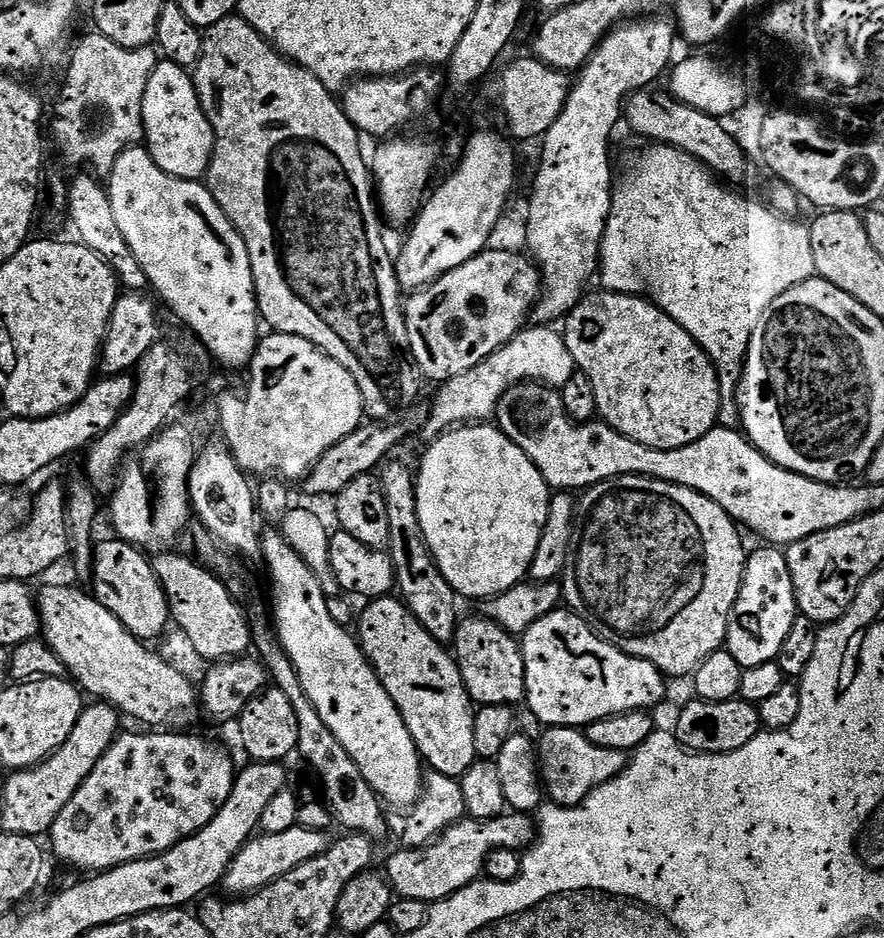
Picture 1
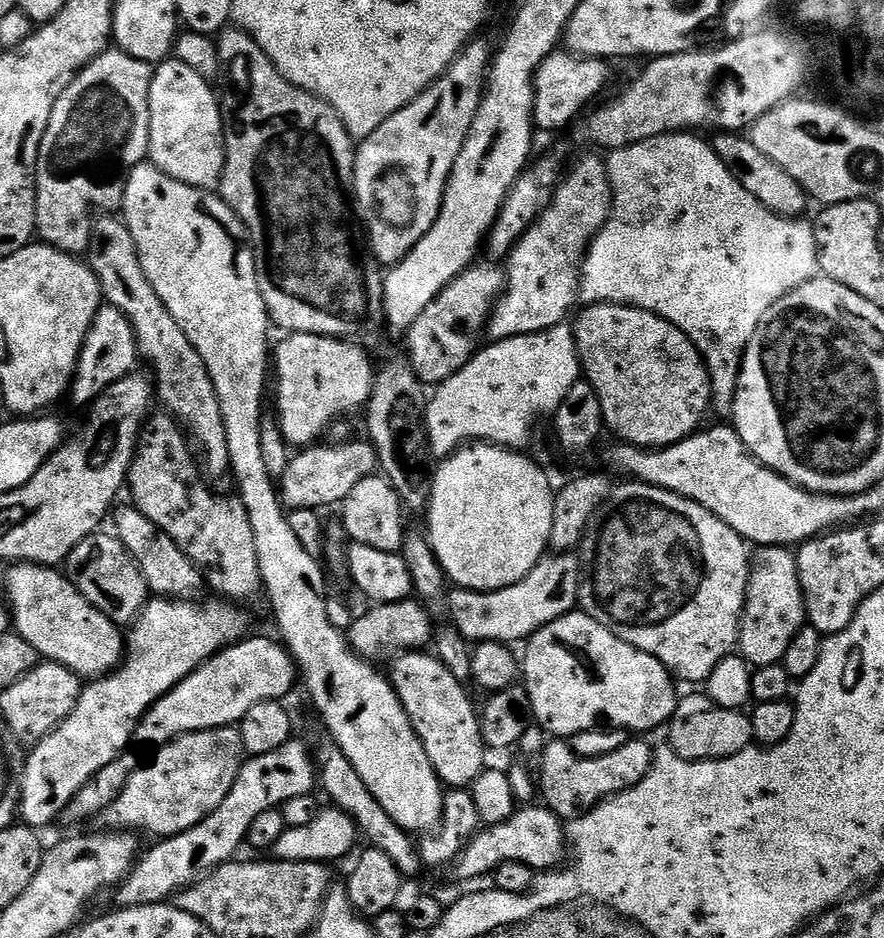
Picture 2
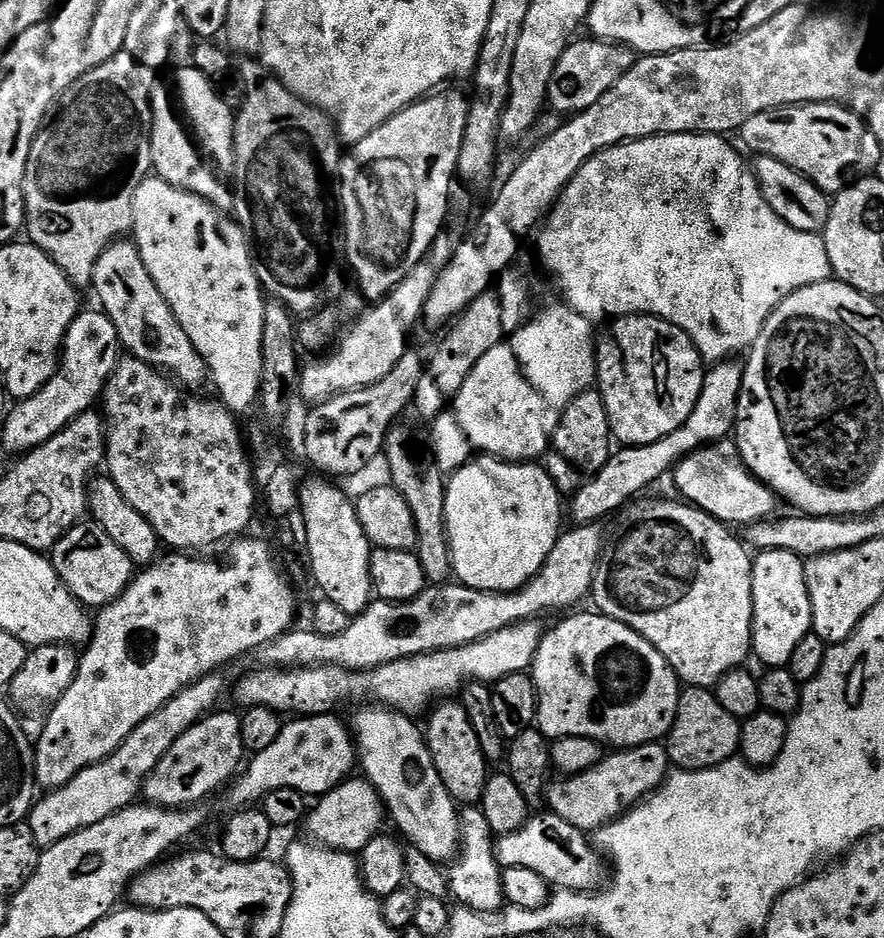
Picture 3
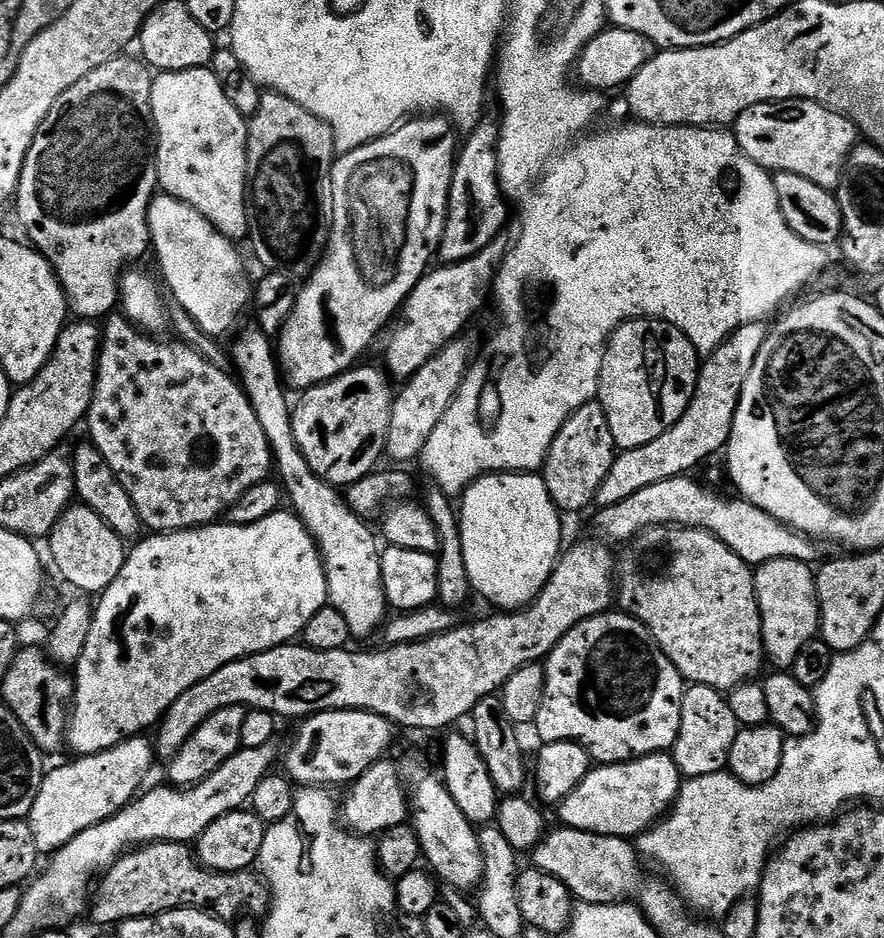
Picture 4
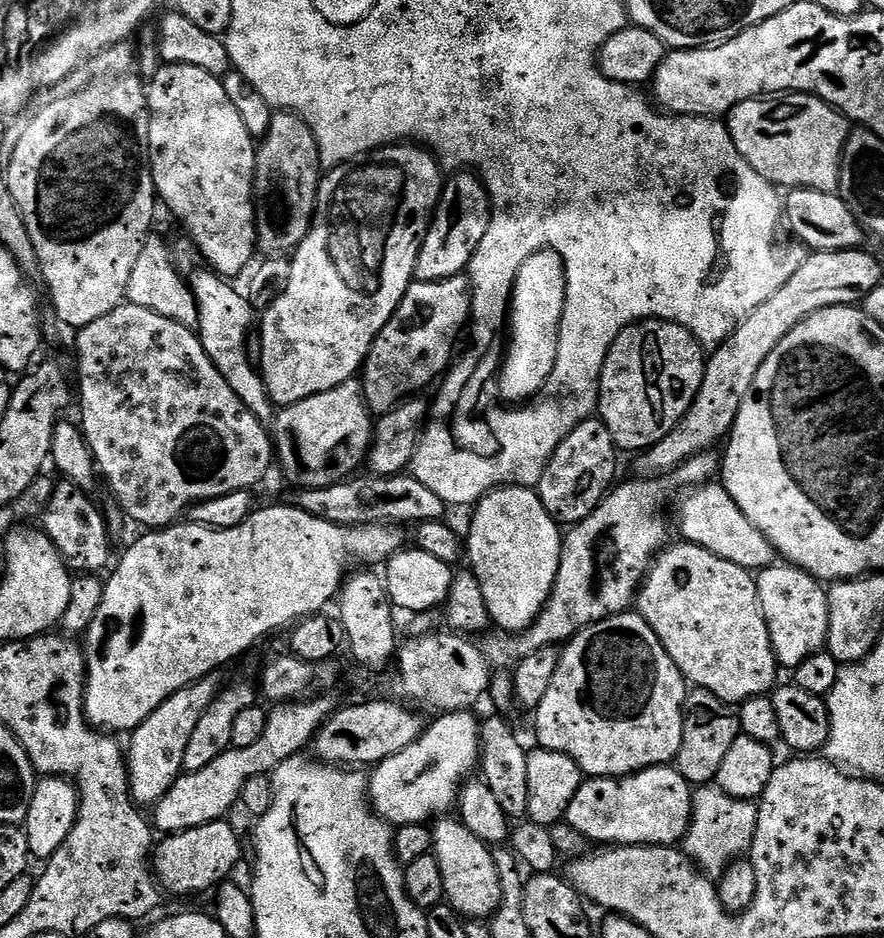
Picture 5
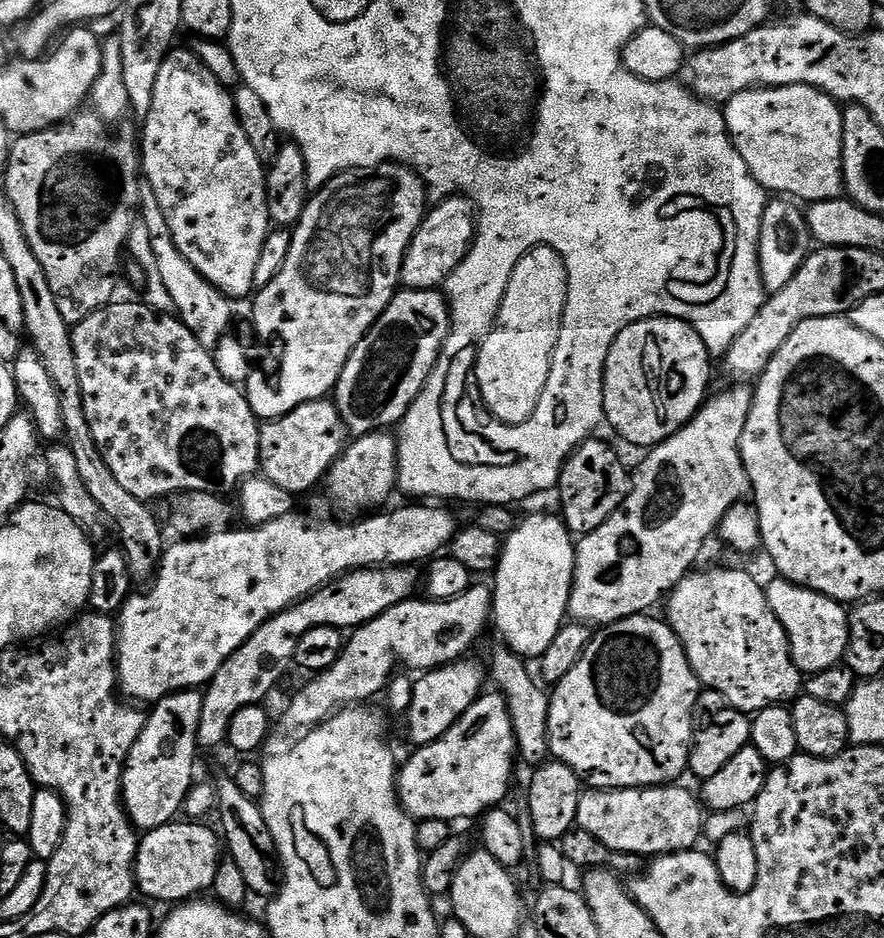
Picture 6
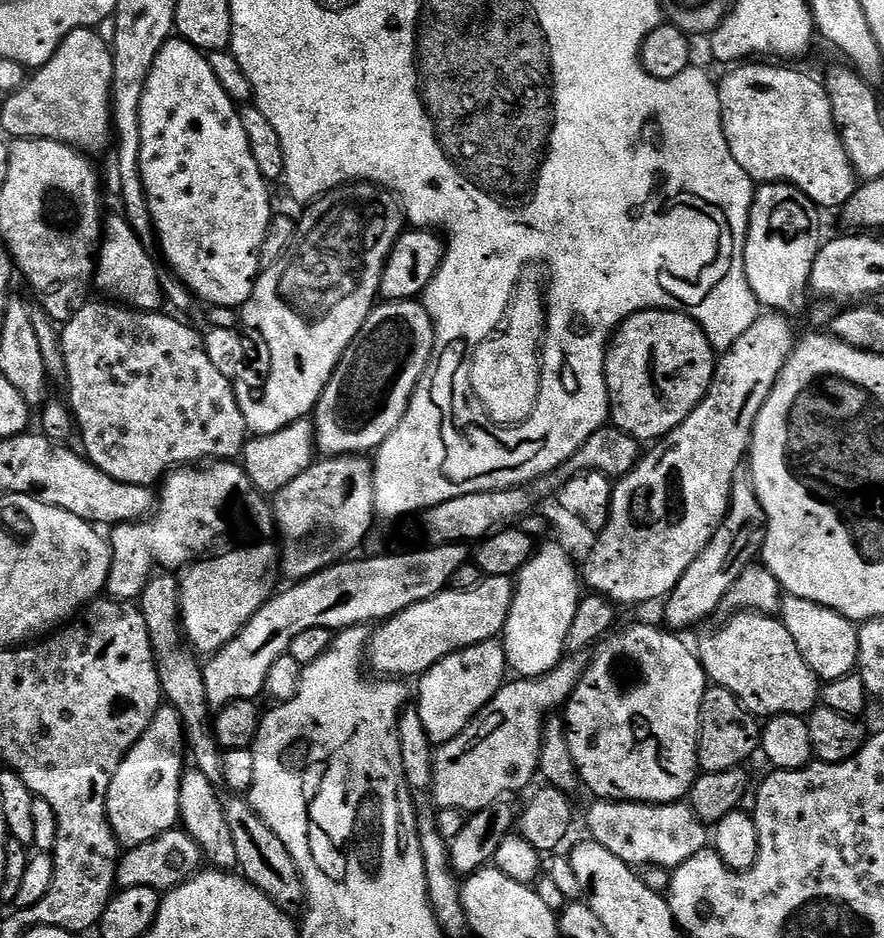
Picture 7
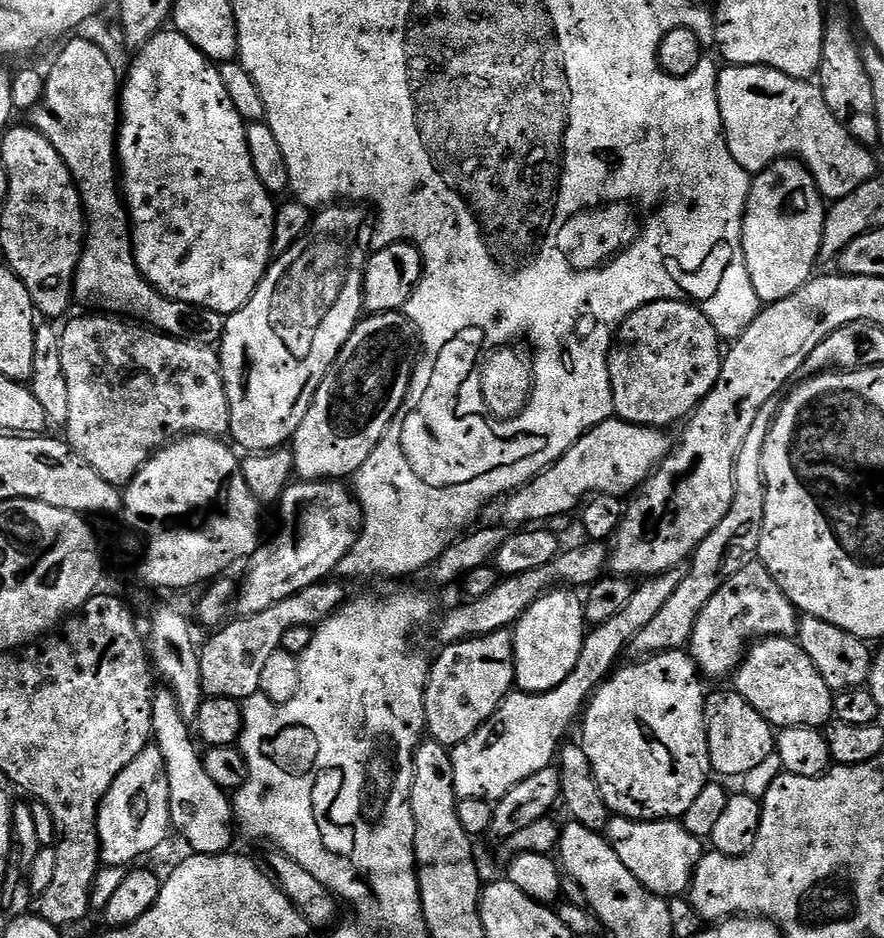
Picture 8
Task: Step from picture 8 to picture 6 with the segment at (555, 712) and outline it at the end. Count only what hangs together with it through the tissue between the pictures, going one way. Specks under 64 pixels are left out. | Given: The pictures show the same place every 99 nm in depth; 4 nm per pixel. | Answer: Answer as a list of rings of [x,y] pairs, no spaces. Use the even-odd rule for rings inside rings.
[[[499,694],[481,695],[475,700],[456,722],[438,738],[429,744],[421,744],[416,753],[408,761],[401,763],[396,777],[396,794],[404,811],[419,822],[438,818],[455,822],[468,820],[471,816],[481,817],[489,808],[495,808],[508,792],[508,783],[512,780],[512,763],[517,763],[516,739],[514,726],[510,722],[508,708],[504,705],[504,697]]]

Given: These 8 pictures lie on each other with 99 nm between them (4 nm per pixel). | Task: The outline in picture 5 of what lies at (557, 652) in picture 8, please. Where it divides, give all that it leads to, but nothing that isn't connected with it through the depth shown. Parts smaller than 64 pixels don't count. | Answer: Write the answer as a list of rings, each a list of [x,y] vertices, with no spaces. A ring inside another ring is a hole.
[[[496,488],[478,501],[474,511],[468,540],[466,536],[466,560],[472,563],[470,571],[482,586],[482,598],[486,598],[492,624],[500,627],[501,633],[519,634],[539,618],[552,593],[560,565],[561,525],[546,512],[536,488]]]

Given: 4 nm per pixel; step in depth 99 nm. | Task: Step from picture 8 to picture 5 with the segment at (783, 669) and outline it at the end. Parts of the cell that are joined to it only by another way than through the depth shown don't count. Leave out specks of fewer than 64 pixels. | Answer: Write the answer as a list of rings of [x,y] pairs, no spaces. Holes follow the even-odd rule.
[[[679,543],[665,547],[653,560],[634,601],[638,615],[648,623],[650,630],[654,630],[654,634],[658,634],[666,654],[670,654],[674,666],[678,666],[692,688],[706,690],[729,706],[768,696],[778,684],[778,665],[758,602],[756,576],[747,568],[734,566],[734,562],[710,554],[710,550],[702,546]]]

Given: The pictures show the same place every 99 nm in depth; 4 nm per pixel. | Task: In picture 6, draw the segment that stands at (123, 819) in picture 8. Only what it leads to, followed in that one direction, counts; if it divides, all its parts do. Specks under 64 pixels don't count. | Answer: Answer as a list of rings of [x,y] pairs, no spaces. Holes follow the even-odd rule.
[[[196,690],[174,692],[151,705],[142,734],[124,764],[122,803],[133,828],[141,833],[173,823],[181,815],[186,794],[194,783],[198,730],[203,695]]]

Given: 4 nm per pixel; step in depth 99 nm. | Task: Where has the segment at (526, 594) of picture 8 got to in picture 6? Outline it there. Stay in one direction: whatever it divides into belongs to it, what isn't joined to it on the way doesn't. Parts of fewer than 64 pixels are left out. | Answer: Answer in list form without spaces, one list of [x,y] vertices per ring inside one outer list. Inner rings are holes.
[[[473,583],[458,598],[449,600],[429,600],[427,598],[413,598],[403,600],[398,606],[390,606],[378,618],[374,618],[369,624],[361,624],[345,639],[344,649],[340,651],[340,657],[325,672],[313,675],[312,680],[301,692],[292,696],[288,709],[284,712],[284,724],[288,728],[300,728],[299,730],[311,730],[317,724],[322,724],[335,716],[341,708],[360,706],[371,696],[376,696],[385,691],[386,681],[393,675],[392,667],[396,663],[405,664],[408,668],[420,668],[419,670],[431,670],[443,668],[445,664],[451,664],[453,660],[461,659],[464,652],[484,632],[484,627],[489,627],[492,620],[492,590],[487,583]]]

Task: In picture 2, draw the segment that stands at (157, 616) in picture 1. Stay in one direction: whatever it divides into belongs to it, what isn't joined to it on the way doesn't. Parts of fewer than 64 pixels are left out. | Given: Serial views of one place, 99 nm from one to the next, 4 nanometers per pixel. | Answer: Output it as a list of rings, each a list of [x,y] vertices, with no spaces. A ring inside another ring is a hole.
[[[97,530],[86,537],[74,550],[70,550],[66,561],[66,575],[72,585],[80,591],[106,618],[110,618],[118,626],[128,626],[140,615],[140,611],[150,599],[148,583],[142,578],[142,570],[135,558],[122,546],[115,534]]]

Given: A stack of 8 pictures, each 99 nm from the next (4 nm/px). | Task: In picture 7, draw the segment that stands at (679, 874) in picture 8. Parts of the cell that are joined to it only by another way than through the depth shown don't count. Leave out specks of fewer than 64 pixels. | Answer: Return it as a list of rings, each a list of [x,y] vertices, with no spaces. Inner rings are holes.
[[[596,800],[588,808],[588,832],[614,858],[633,866],[649,864],[652,868],[671,870],[682,866],[698,850],[709,847],[710,832],[687,802],[675,804],[635,804],[629,800]]]

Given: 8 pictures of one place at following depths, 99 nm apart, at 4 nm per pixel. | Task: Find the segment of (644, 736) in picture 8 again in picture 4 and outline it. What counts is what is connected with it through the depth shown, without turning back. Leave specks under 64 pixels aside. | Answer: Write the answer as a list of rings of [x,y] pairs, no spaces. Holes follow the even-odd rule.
[[[609,610],[594,618],[582,621],[578,626],[574,626],[574,630],[567,632],[562,638],[562,642],[558,642],[558,646],[554,646],[552,653],[546,657],[546,663],[544,664],[544,697],[542,698],[542,706],[536,715],[534,731],[541,736],[539,739],[545,744],[572,740],[574,743],[582,745],[597,765],[624,764],[627,760],[637,760],[655,752],[668,752],[676,745],[676,739],[678,738],[685,687],[686,681],[680,676],[680,671],[670,662],[670,658],[666,658],[664,651],[656,645],[656,641],[652,639],[648,632],[648,627],[623,611]]]

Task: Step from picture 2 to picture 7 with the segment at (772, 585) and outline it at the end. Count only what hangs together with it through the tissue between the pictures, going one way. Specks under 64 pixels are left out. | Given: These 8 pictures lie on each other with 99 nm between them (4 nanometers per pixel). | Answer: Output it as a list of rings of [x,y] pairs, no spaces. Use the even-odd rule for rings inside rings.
[[[789,595],[781,599],[778,616],[784,621],[786,630],[790,630],[790,638],[794,638],[802,658],[806,658],[806,666],[814,670],[817,680],[827,682],[856,672],[860,629],[853,621],[826,606],[818,606],[814,602],[806,602],[806,598]]]

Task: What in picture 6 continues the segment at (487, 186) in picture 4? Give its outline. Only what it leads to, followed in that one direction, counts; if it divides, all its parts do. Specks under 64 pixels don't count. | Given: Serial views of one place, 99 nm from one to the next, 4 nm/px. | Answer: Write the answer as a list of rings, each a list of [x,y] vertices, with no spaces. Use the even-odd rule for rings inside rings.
[[[450,196],[439,201],[436,209],[429,211],[424,220],[420,223],[420,228],[414,234],[410,246],[406,252],[406,258],[400,271],[400,282],[404,288],[414,290],[436,290],[443,285],[444,281],[454,274],[454,270],[468,256],[468,251],[472,248],[472,242],[476,239],[478,231],[478,209],[475,204],[466,196]]]

